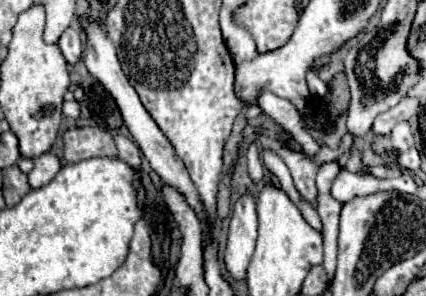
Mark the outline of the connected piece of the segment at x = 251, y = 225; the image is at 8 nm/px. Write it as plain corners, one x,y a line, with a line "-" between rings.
251,194
237,200
229,224
229,236
225,246
225,268
235,280
245,280
247,266
251,262
257,240
257,212
255,198

